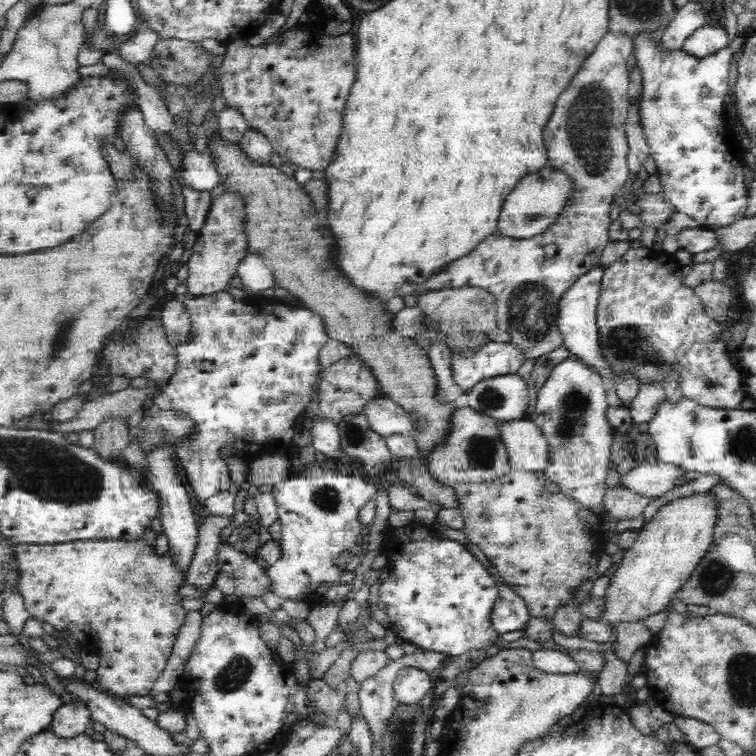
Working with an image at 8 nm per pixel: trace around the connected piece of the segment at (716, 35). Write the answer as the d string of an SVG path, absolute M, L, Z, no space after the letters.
M702 25L684 41L681 50L688 56L702 58L727 46L728 34L724 28Z

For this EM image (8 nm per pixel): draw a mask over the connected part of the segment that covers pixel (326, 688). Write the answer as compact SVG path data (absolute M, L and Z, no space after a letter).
M312 679L308 686L308 697L325 714L323 726L334 725L339 712L346 706L344 689L333 689L321 679Z

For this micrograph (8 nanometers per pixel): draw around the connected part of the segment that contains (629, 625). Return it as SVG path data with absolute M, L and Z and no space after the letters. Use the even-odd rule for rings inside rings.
M622 621L615 624L616 635L618 635L618 646L615 654L624 660L627 665L633 657L634 652L645 647L653 637L653 633L640 621Z

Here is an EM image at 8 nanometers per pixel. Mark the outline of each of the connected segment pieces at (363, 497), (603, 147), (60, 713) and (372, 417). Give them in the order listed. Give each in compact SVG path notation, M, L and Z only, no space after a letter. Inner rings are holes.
M329 459L326 462L315 460L302 467L301 471L296 471L290 466L290 472L284 477L284 480L272 486L271 492L277 508L277 518L281 524L281 538L278 543L281 556L267 568L272 577L272 583L274 583L272 586L274 593L284 600L298 599L300 601L300 598L303 598L310 603L310 606L321 602L322 599L317 596L318 588L322 586L322 583L326 583L325 586L328 587L336 586L344 572L344 570L338 570L331 560L337 554L356 545L363 528L357 519L358 511L366 502L375 498L376 491L376 486L360 474L342 474L334 460Z
M606 32L602 40L598 42L598 48L594 50L594 54L590 54L590 58L582 62L578 74L572 78L568 88L556 100L554 114L550 116L550 122L544 130L548 162L551 166L573 176L575 186L577 186L573 204L566 212L562 212L561 220L546 233L525 240L494 233L484 242L479 242L478 246L468 253L468 256L449 262L425 280L424 285L428 291L462 288L466 285L488 290L495 297L497 327L509 334L509 343L519 350L522 362L537 360L544 354L550 354L552 350L563 346L563 338L557 325L558 302L562 294L578 278L590 272L592 268L596 268L602 250L610 243L609 227L612 220L609 216L614 194L624 186L631 173L627 164L629 142L625 134L625 124L629 105L628 86L633 79L628 73L630 62L627 60L632 52L633 38L631 36L622 32ZM552 243L557 246L556 254L548 257L544 253L544 247Z
M74 696L74 700L70 704L64 704L57 711L57 714L54 714L53 723L50 724L49 728L60 737L70 738L84 733L86 726L92 720L91 708L83 700Z
M372 397L362 407L361 413L367 418L370 430L379 436L412 436L413 423L407 412L394 404L388 397Z

